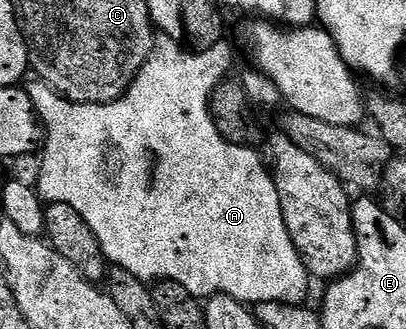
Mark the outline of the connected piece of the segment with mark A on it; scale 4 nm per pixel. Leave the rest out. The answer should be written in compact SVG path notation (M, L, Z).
M158 35L152 50L149 51L149 61L139 70L139 74L129 86L129 91L110 104L75 104L66 100L60 92L50 88L44 80L34 79L33 85L28 85L27 91L31 102L37 111L37 118L43 129L43 147L40 149L41 173L35 181L37 195L46 205L66 204L91 226L91 230L99 238L99 246L103 250L106 261L112 266L122 267L135 278L144 282L174 280L183 286L196 298L210 296L230 296L246 306L258 306L263 303L279 303L304 305L309 296L311 277L301 261L301 255L291 242L291 234L287 230L287 222L283 222L283 210L279 206L279 190L275 190L272 171L261 161L260 151L235 146L223 138L217 129L217 121L209 111L209 97L214 88L226 79L225 64L221 61L220 47L206 48L203 54L188 56L181 49L178 41L167 36Z

